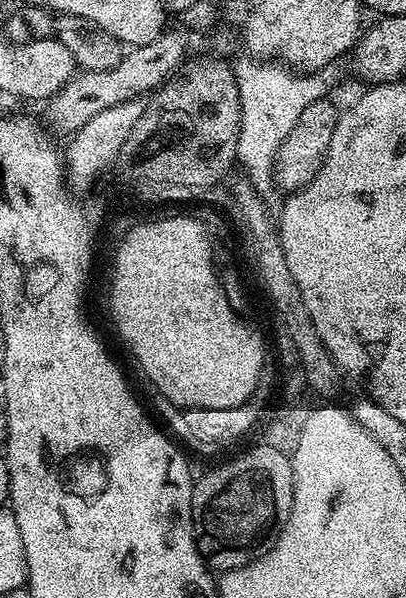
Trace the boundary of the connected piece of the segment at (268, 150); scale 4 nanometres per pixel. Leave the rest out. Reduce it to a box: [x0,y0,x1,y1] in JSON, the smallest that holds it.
[235,59,337,198]

